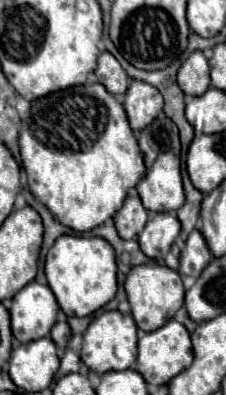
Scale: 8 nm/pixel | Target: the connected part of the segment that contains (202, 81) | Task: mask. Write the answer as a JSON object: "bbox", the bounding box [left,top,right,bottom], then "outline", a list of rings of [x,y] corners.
{"bbox":[178,50,210,96],"outline":[[[196,50],[192,52],[178,70],[178,86],[188,96],[202,96],[210,88],[210,74],[208,74],[208,60],[206,56]]]}

